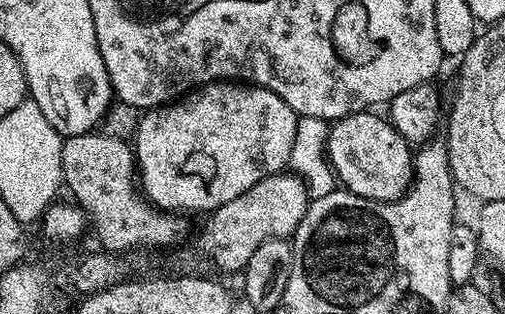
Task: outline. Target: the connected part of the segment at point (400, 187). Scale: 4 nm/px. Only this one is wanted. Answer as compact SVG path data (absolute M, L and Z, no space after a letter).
M363 112L350 114L346 118L337 119L330 127L326 157L330 159L330 166L334 169L337 181L356 196L364 196L373 202L394 202L401 198L410 188L414 180L414 154L411 143L396 132L396 128L378 112Z

